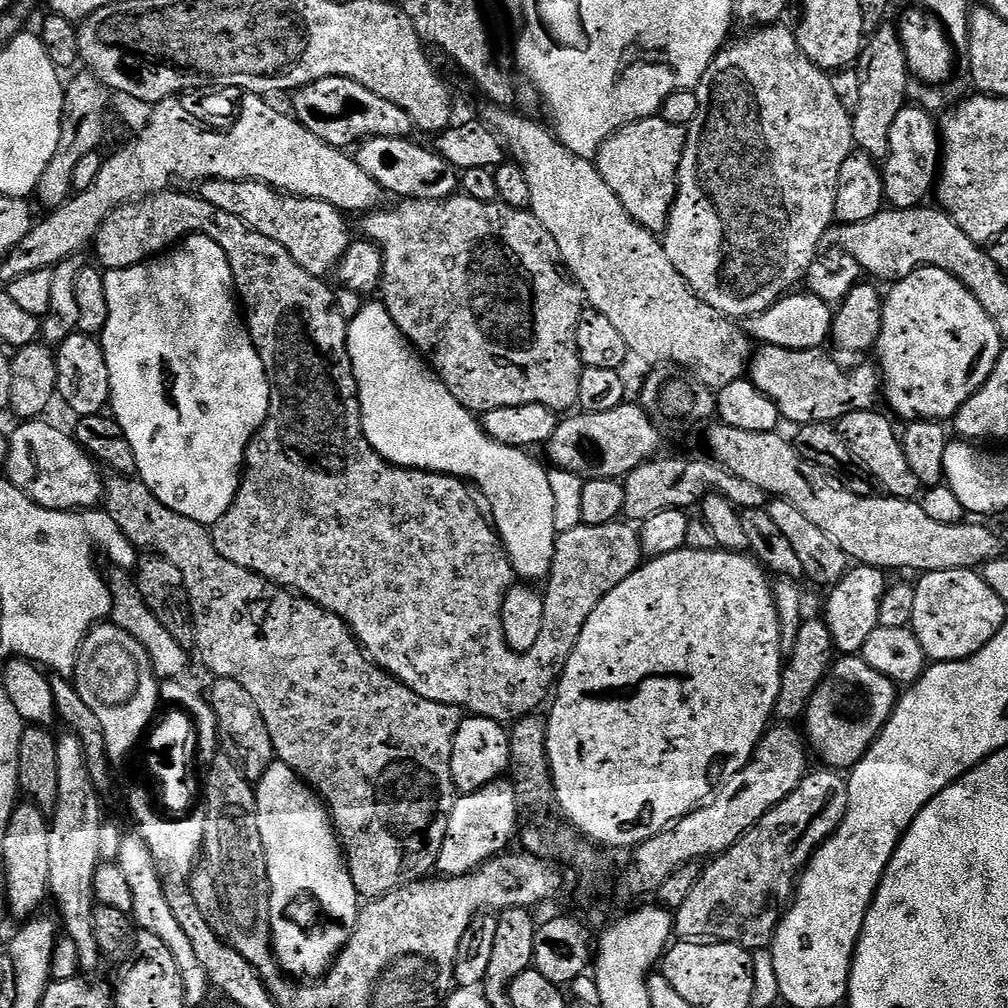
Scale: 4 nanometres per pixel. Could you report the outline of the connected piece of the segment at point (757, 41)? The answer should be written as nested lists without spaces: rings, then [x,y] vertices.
[[[777,22],[767,26],[757,27],[749,36],[741,40],[733,39],[731,43],[720,49],[719,54],[710,62],[706,74],[702,74],[700,84],[694,89],[698,98],[698,114],[692,124],[687,125],[688,141],[680,159],[680,169],[676,175],[676,201],[668,215],[668,227],[662,233],[662,243],[666,250],[666,258],[674,262],[674,270],[686,278],[692,290],[702,298],[708,306],[713,306],[724,316],[739,320],[745,316],[761,314],[789,290],[795,289],[795,284],[805,279],[810,266],[816,261],[822,248],[826,230],[831,228],[836,220],[834,198],[838,194],[838,173],[842,171],[842,162],[852,151],[852,113],[838,102],[834,94],[832,76],[820,68],[802,50],[796,41],[796,33],[791,27],[783,28],[783,23]]]

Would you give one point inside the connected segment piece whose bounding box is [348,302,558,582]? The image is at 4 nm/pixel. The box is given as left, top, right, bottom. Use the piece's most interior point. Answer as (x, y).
(409, 417)

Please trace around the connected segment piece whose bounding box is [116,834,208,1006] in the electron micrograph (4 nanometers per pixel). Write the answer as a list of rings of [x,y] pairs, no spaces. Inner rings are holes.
[[[134,834],[126,837],[120,846],[116,863],[122,869],[126,879],[129,880],[129,885],[134,894],[133,920],[141,931],[154,934],[156,938],[161,938],[162,942],[169,947],[170,954],[174,955],[179,972],[182,974],[185,1005],[190,1006],[196,1003],[201,998],[204,988],[207,987],[207,976],[204,971],[198,968],[197,960],[193,956],[193,950],[186,939],[186,934],[181,932],[178,920],[170,909],[169,902],[166,901],[165,883],[163,878],[160,878],[162,874],[159,865],[153,854],[150,853],[150,848],[146,846],[145,840]]]

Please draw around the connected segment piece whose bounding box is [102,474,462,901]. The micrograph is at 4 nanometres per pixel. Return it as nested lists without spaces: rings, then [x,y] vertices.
[[[109,475],[104,482],[102,508],[110,518],[114,518],[114,522],[118,522],[118,530],[126,534],[126,538],[136,549],[151,550],[155,555],[166,558],[174,562],[174,566],[178,566],[184,588],[188,591],[187,605],[190,609],[194,649],[196,648],[197,654],[200,655],[201,662],[213,672],[211,674],[213,677],[230,678],[238,682],[238,686],[242,686],[242,690],[246,690],[246,694],[254,698],[254,706],[258,706],[258,714],[262,714],[262,722],[266,722],[266,730],[270,730],[270,742],[274,742],[276,760],[290,766],[290,770],[297,772],[300,779],[323,800],[332,826],[336,829],[336,835],[340,837],[344,858],[348,862],[348,873],[354,882],[357,894],[365,901],[377,900],[394,890],[405,888],[407,884],[415,884],[417,880],[425,879],[435,869],[442,846],[448,837],[450,814],[454,810],[454,802],[458,795],[456,784],[452,781],[450,758],[454,754],[454,738],[458,734],[458,726],[462,719],[461,709],[442,702],[430,702],[430,698],[422,698],[422,694],[414,694],[414,690],[410,690],[389,672],[378,667],[364,653],[352,629],[342,618],[338,618],[338,614],[242,566],[234,566],[234,562],[226,562],[226,558],[222,558],[222,554],[214,550],[212,533],[205,525],[194,522],[170,510],[170,506],[158,502],[153,492],[136,476]]]

